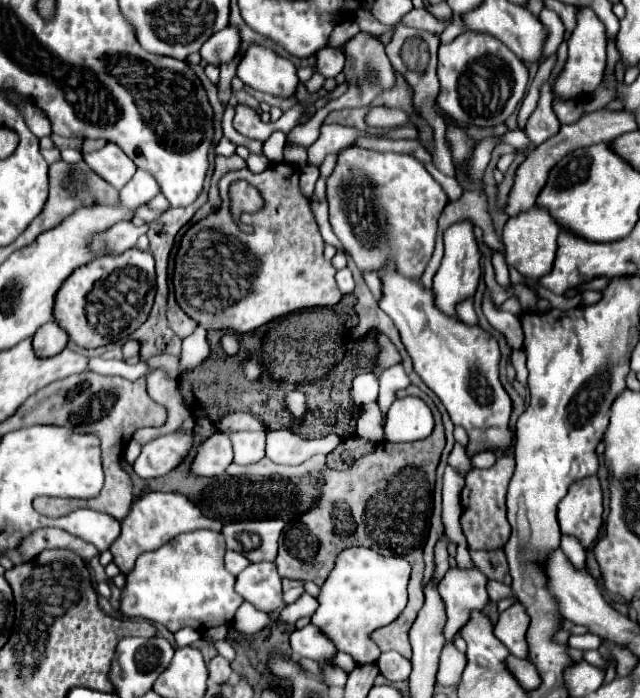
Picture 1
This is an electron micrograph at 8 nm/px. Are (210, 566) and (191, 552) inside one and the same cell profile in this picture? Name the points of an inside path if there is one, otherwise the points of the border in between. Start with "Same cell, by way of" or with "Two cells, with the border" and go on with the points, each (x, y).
Same cell, by way of (199, 558)

